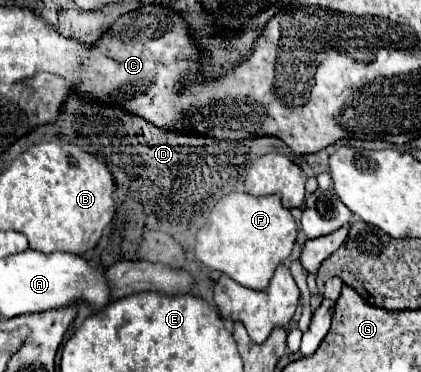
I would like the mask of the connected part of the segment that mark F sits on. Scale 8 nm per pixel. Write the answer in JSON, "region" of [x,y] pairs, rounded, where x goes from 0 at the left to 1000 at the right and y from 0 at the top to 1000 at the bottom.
{"region":[[[546,516],[532,532],[523,532],[508,559],[499,565],[489,597],[480,613],[466,624],[466,661],[461,661],[461,688],[494,720],[518,726],[565,763],[599,774],[599,780],[627,780],[656,726],[660,710],[670,710],[703,651],[703,597],[689,575],[684,559],[665,548],[665,527],[594,527],[584,516]]]}

